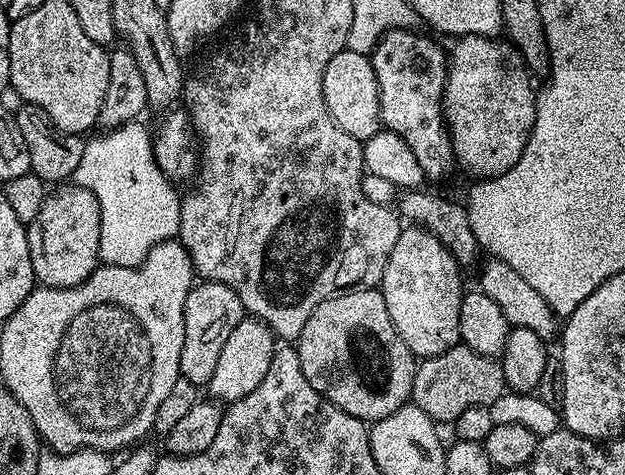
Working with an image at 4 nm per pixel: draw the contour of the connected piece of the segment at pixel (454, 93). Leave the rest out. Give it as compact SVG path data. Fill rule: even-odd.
M471 35L454 45L453 54L447 57L445 91L441 95L453 156L473 179L498 177L519 163L519 155L527 147L535 123L535 85L533 89L525 60L508 40Z

